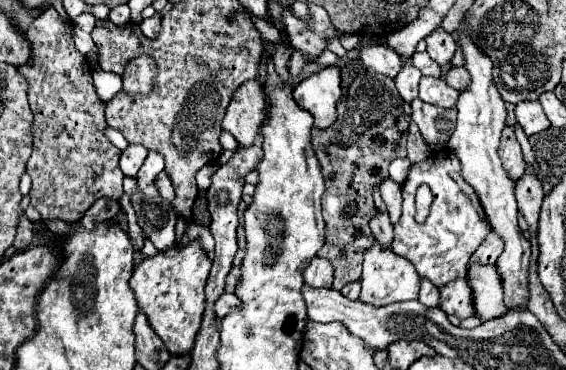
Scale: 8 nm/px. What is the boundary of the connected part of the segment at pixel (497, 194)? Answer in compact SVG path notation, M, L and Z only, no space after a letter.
M460 26L460 46L466 58L466 70L472 76L470 88L458 98L458 124L454 134L450 136L450 150L458 156L462 164L462 178L474 188L478 198L482 200L482 208L492 230L504 240L504 250L496 260L496 270L502 278L504 302L508 310L526 308L530 292L528 292L528 266L530 266L530 242L524 238L518 226L518 206L514 198L514 180L506 174L502 160L498 156L500 132L506 126L506 108L492 80L492 62L484 56L476 44L470 40L470 34L464 26Z

